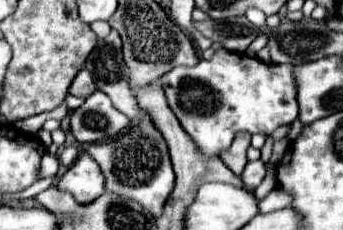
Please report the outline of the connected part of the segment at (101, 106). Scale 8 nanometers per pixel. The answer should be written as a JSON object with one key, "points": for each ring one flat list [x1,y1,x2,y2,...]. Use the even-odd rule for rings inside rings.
{"points":[[93,92,83,106,71,112,71,132,81,144,113,140,131,128,131,120,121,114,103,92]]}

